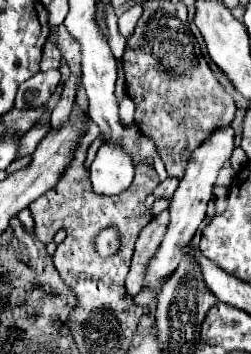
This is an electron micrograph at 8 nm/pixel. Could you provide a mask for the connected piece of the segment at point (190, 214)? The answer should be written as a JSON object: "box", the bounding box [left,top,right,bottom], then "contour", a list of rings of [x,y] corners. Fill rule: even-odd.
{"box":[145,125,235,289],"contour":[[[231,125],[227,127],[219,127],[217,131],[213,131],[213,135],[209,135],[209,139],[205,139],[193,153],[191,159],[185,167],[185,175],[179,181],[179,187],[175,191],[175,195],[171,197],[171,205],[169,205],[169,213],[171,213],[171,221],[167,225],[167,233],[165,239],[159,247],[159,251],[155,253],[155,257],[149,261],[149,271],[147,271],[147,279],[145,279],[145,287],[155,287],[159,289],[159,283],[165,275],[173,273],[181,261],[181,253],[179,253],[179,245],[181,241],[187,243],[193,239],[195,231],[199,229],[201,221],[205,219],[205,209],[207,203],[211,199],[211,189],[213,183],[217,179],[219,169],[231,159],[231,153],[235,149],[235,131]]]}

